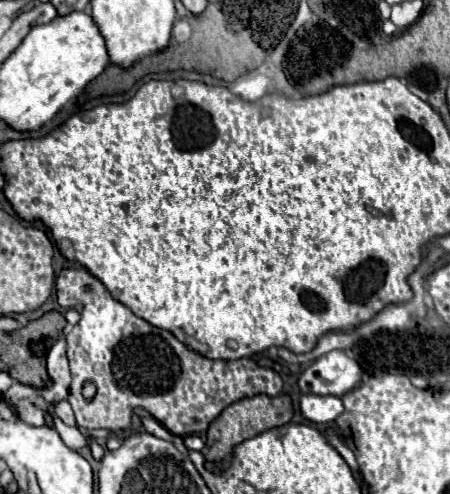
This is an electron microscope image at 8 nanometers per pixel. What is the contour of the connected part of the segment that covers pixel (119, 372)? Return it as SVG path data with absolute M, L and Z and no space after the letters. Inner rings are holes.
M84 267L62 269L56 279L56 291L57 301L63 308L82 307L80 321L66 333L72 371L68 401L74 409L78 427L96 427L118 433L130 427L132 409L142 407L170 433L184 437L188 433L206 433L208 425L228 405L244 397L278 397L282 393L280 375L258 367L248 357L236 361L212 361L186 349L170 331L152 327L116 301L104 283ZM86 381L96 385L96 395L88 401L82 397Z

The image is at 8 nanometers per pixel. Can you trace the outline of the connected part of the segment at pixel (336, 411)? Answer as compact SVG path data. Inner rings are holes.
M302 395L300 397L300 413L310 423L330 423L342 413L342 401L338 397L326 395Z

